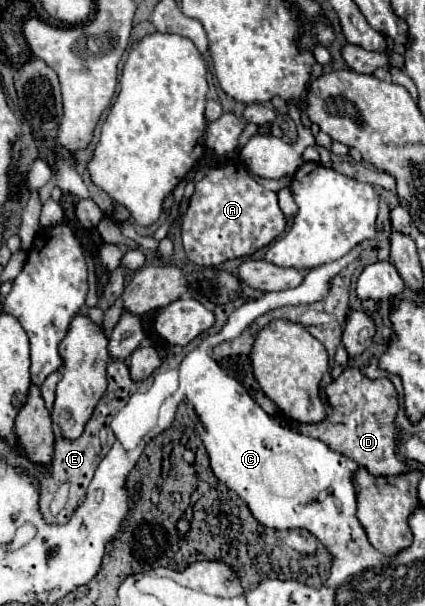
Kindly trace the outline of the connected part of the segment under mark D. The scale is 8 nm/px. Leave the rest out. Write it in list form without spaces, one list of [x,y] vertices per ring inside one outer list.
[[[344,369],[338,379],[326,387],[332,415],[318,425],[298,425],[304,435],[316,437],[330,449],[354,459],[372,475],[400,475],[408,471],[408,463],[396,455],[396,445],[402,441],[394,419],[398,413],[398,393],[390,379],[368,379],[362,369]]]

